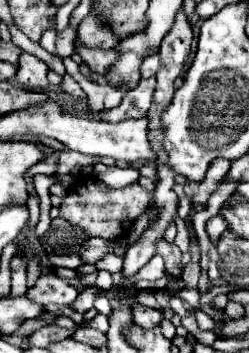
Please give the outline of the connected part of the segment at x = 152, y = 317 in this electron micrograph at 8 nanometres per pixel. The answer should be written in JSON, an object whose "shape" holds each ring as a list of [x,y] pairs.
{"shape":[[[134,304],[132,306],[132,316],[134,316],[134,322],[142,328],[154,328],[160,324],[162,320],[162,312],[160,310],[154,310],[154,308],[146,308],[142,304]]]}

